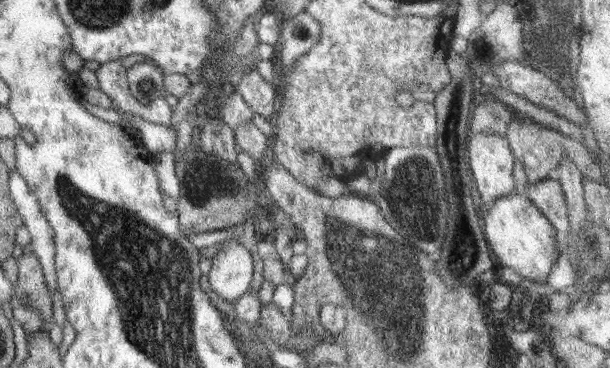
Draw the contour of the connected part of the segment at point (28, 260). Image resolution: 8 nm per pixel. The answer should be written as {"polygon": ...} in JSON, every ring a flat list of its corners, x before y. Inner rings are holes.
{"polygon":[[33,253,21,256,17,260,19,267,18,283,23,286,28,293,27,305,35,308,41,313,41,319,49,323,52,322,53,301,51,292,47,288,45,273]]}

